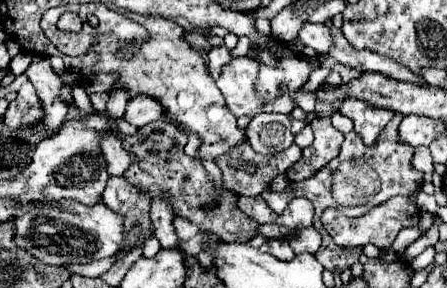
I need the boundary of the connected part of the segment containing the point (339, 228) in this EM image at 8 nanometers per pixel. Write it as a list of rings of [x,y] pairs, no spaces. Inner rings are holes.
[[[391,197],[385,203],[373,207],[369,213],[355,217],[355,219],[349,219],[349,217],[341,215],[337,209],[329,207],[321,215],[321,223],[339,247],[363,247],[363,245],[371,243],[379,249],[389,249],[401,229],[415,227],[419,223],[419,209],[417,209],[417,203],[411,201],[409,197]]]

